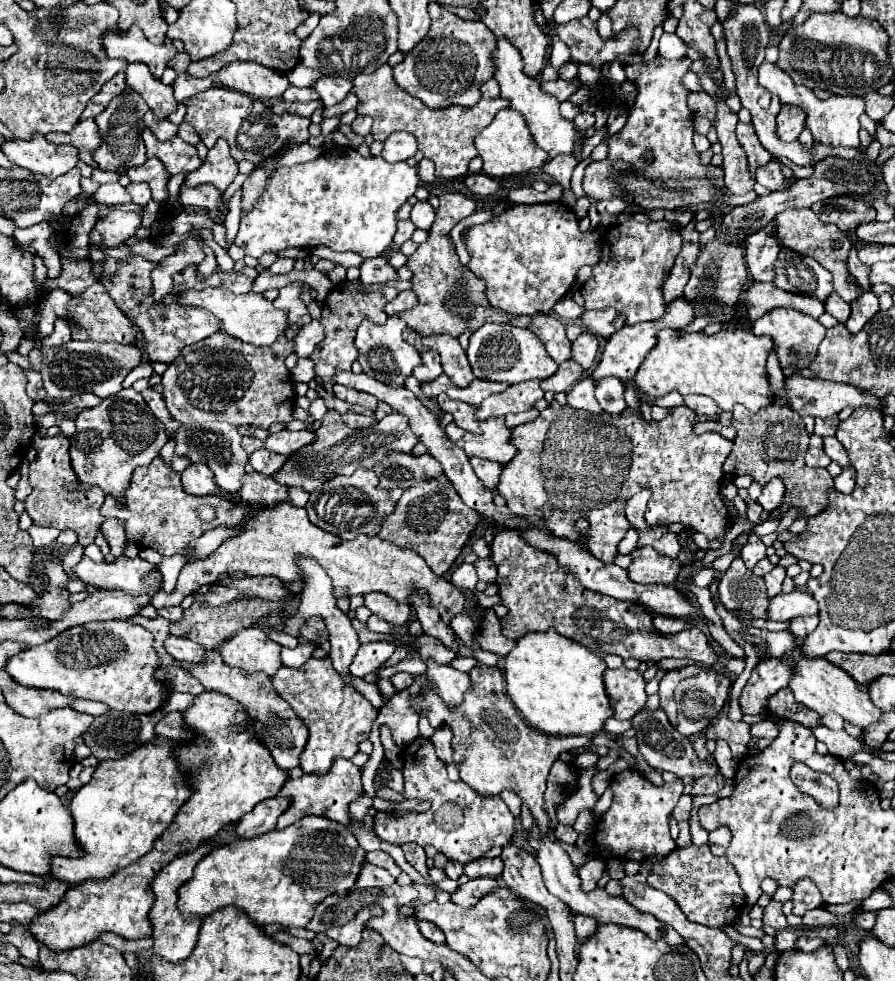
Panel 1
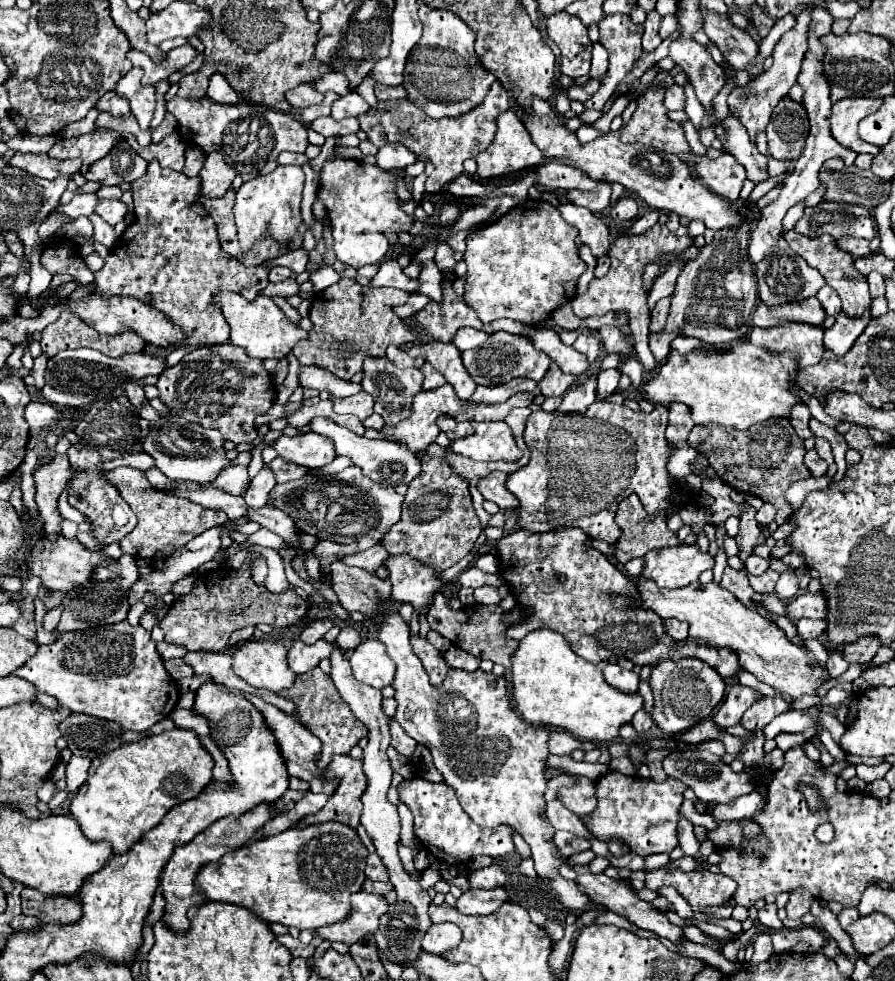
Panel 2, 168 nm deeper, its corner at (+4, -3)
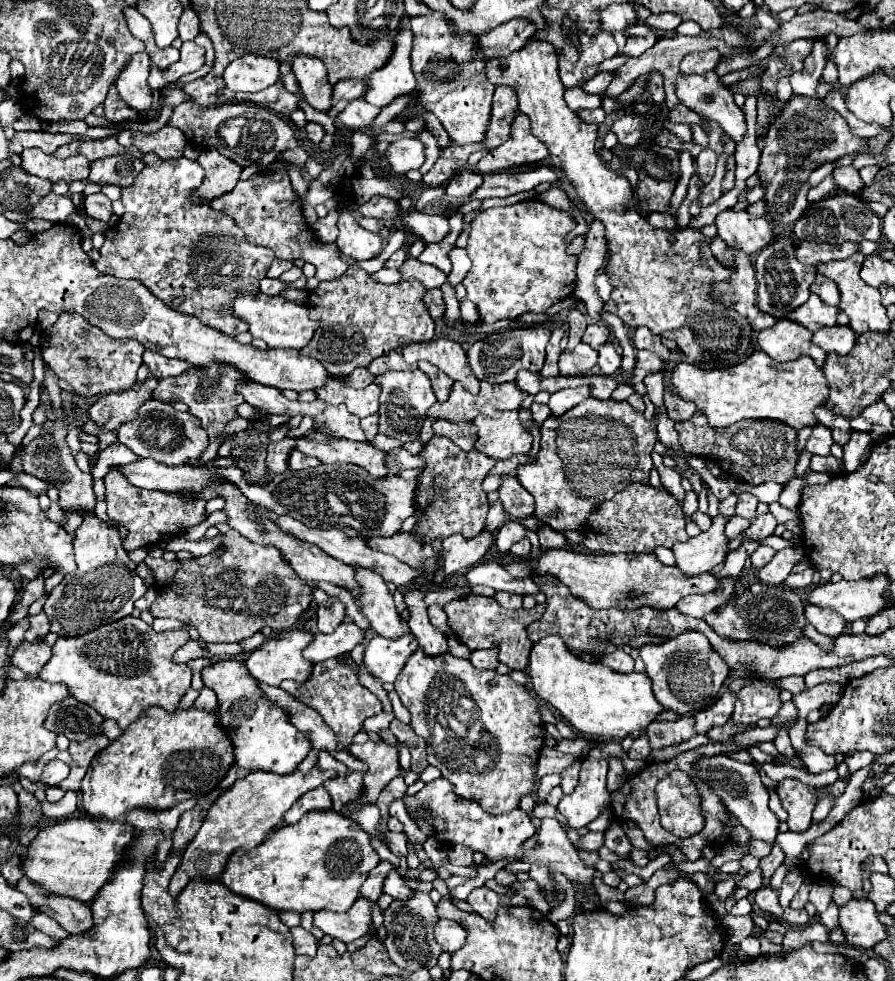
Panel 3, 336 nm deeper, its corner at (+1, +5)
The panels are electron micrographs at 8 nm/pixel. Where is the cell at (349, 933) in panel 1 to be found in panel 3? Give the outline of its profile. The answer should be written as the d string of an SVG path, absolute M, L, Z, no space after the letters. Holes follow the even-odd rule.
M358 898L352 910L344 914L336 914L328 910L314 912L314 926L320 928L324 934L330 934L332 938L338 938L342 942L352 942L370 930L374 906L376 902Z

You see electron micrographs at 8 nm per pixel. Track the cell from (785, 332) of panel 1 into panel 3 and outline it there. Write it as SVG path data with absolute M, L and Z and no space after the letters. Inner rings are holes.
M778 320L774 326L758 332L758 346L776 362L796 360L806 354L814 359L819 367L823 366L826 352L812 344L812 332L792 320Z

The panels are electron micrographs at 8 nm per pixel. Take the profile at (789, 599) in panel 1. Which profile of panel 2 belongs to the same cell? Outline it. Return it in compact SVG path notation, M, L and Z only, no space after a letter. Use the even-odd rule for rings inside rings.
M805 592L787 604L787 618L789 620L799 620L799 618L825 620L825 616L827 616L827 600L823 594Z

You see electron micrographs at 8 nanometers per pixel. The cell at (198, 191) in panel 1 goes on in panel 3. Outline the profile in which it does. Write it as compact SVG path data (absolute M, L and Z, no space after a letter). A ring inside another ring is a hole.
M276 170L262 176L250 176L248 180L240 180L232 192L214 198L210 206L216 212L230 216L244 230L248 244L270 248L276 258L282 260L302 258L306 262L312 262L318 280L336 280L348 268L348 264L342 262L338 256L338 246L318 242L314 230L302 222L302 202L292 190L286 170Z

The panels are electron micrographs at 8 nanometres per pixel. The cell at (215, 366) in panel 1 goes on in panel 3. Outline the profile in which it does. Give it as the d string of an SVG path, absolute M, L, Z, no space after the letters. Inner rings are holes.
M212 360L212 364L194 366L194 368L190 368L188 372L184 372L180 376L160 380L158 388L152 392L152 398L164 400L164 402L172 402L172 400L184 402L190 408L190 412L196 418L200 418L200 422L204 424L204 430L210 436L208 452L204 452L204 456L202 456L202 462L208 462L208 460L212 460L212 458L218 456L218 450L220 450L220 444L222 444L222 436L224 436L226 424L230 420L234 420L234 418L238 418L236 408L244 402L244 396L240 396L236 392L236 388L242 382L248 382L248 378L236 366L226 364L226 362Z

